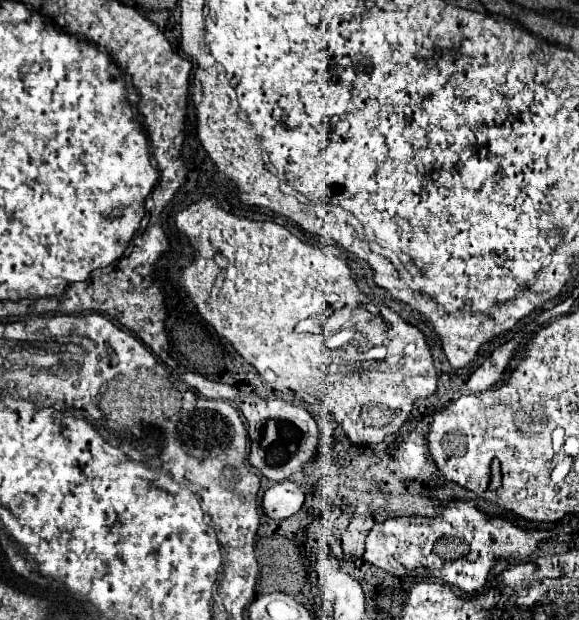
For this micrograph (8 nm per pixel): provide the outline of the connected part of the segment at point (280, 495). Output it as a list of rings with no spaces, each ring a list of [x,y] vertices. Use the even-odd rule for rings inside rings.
[[[294,481],[274,483],[272,487],[266,489],[262,499],[262,507],[266,515],[272,519],[286,519],[298,513],[302,505],[304,505],[304,493]]]

